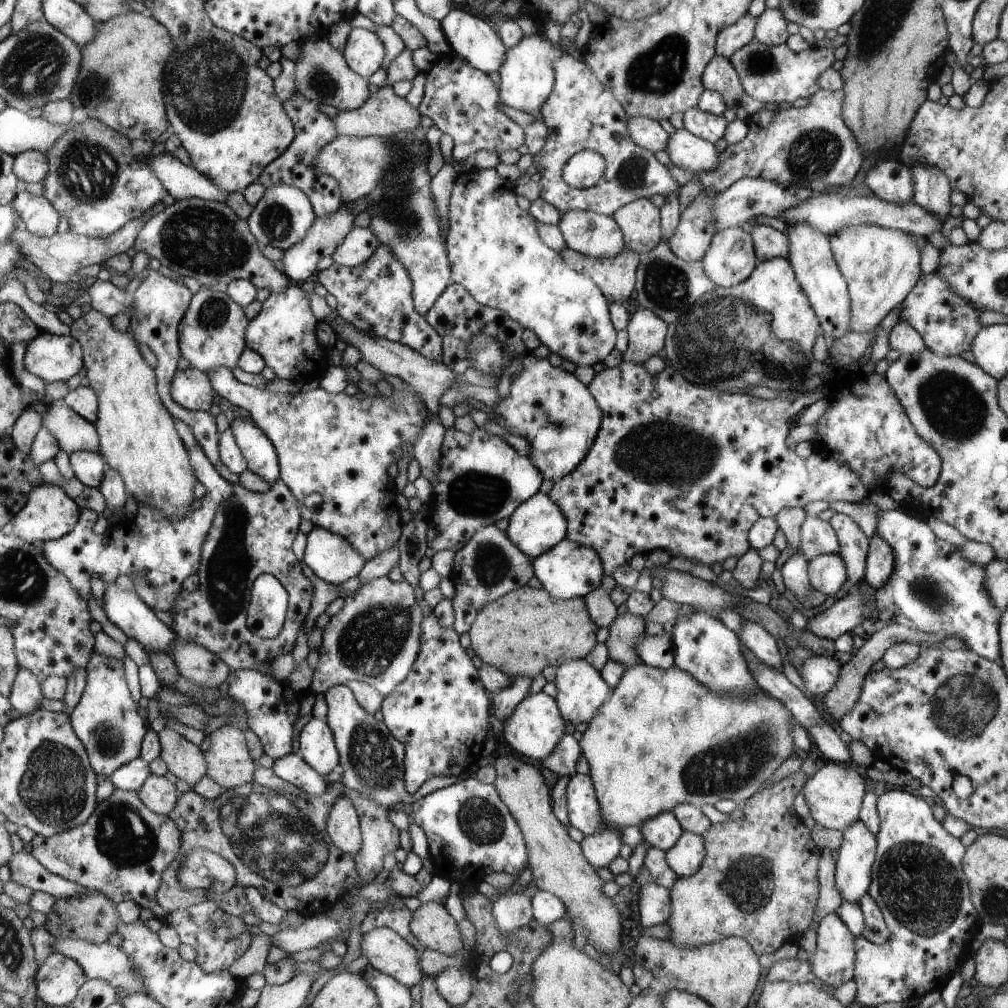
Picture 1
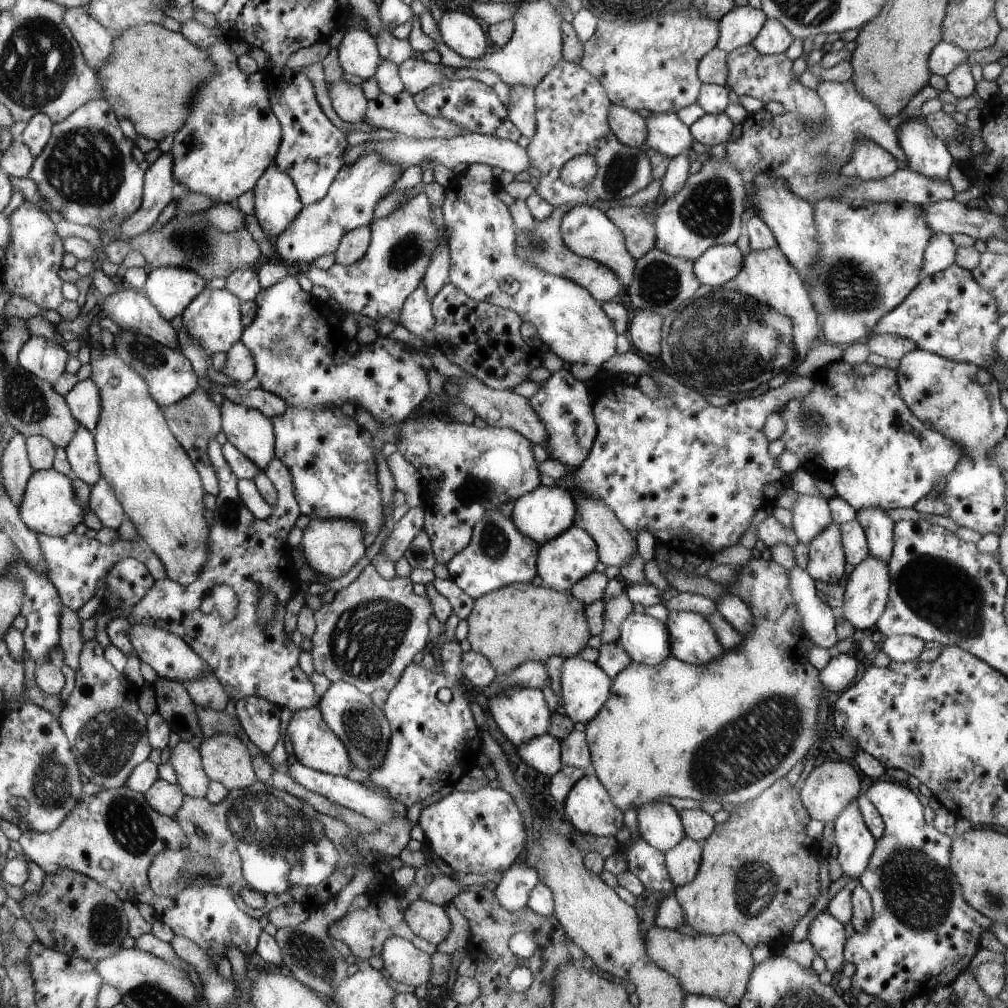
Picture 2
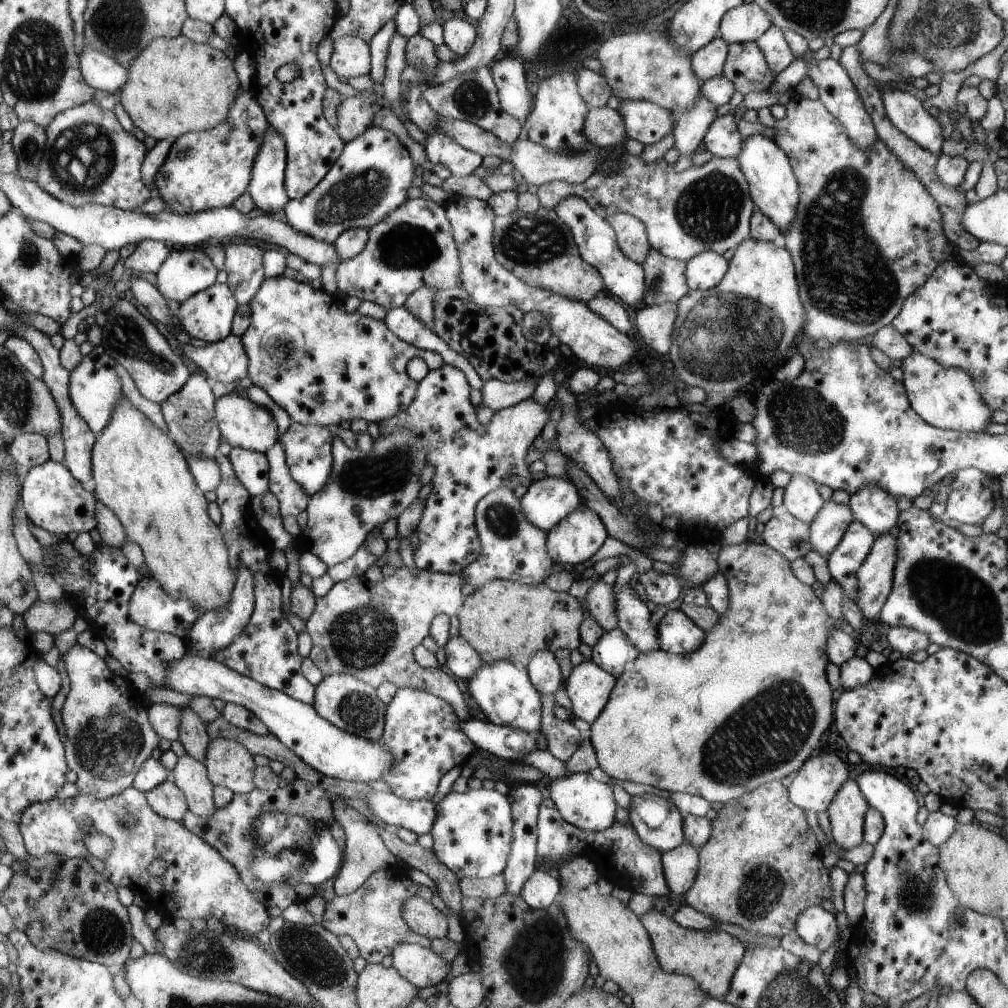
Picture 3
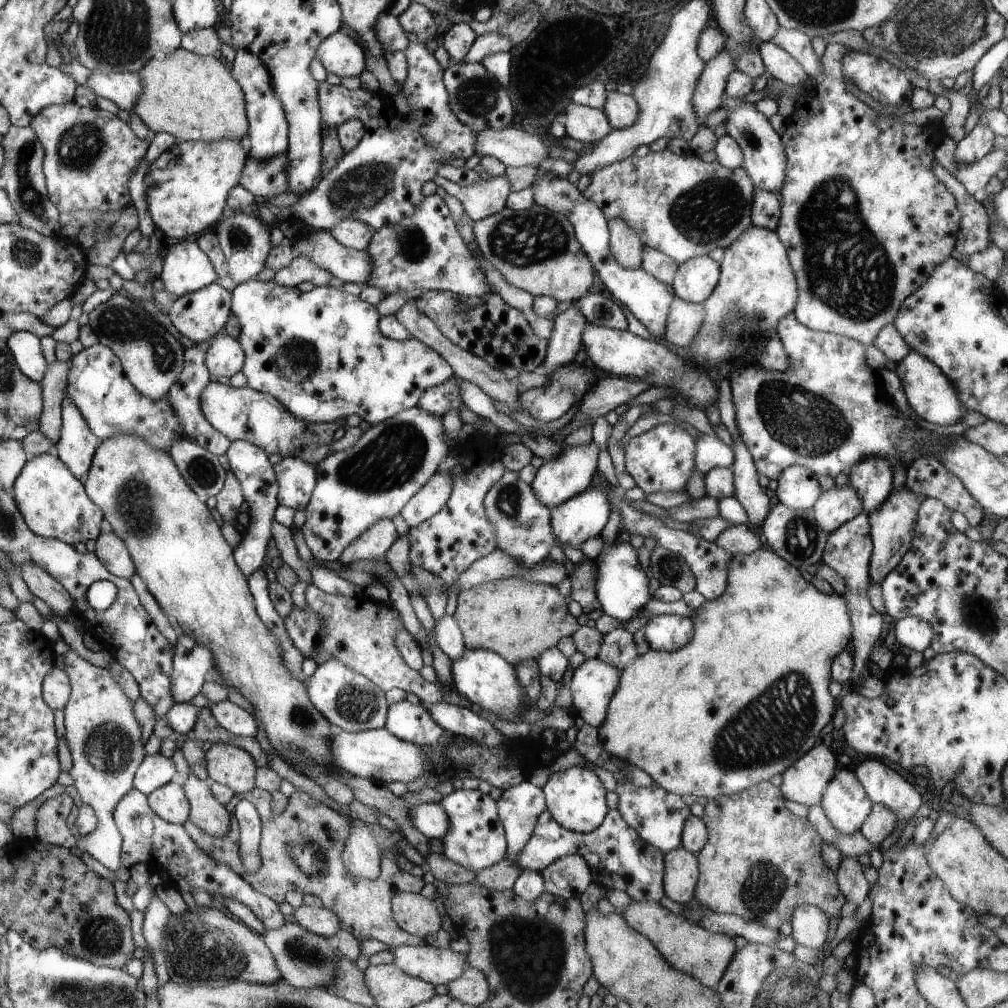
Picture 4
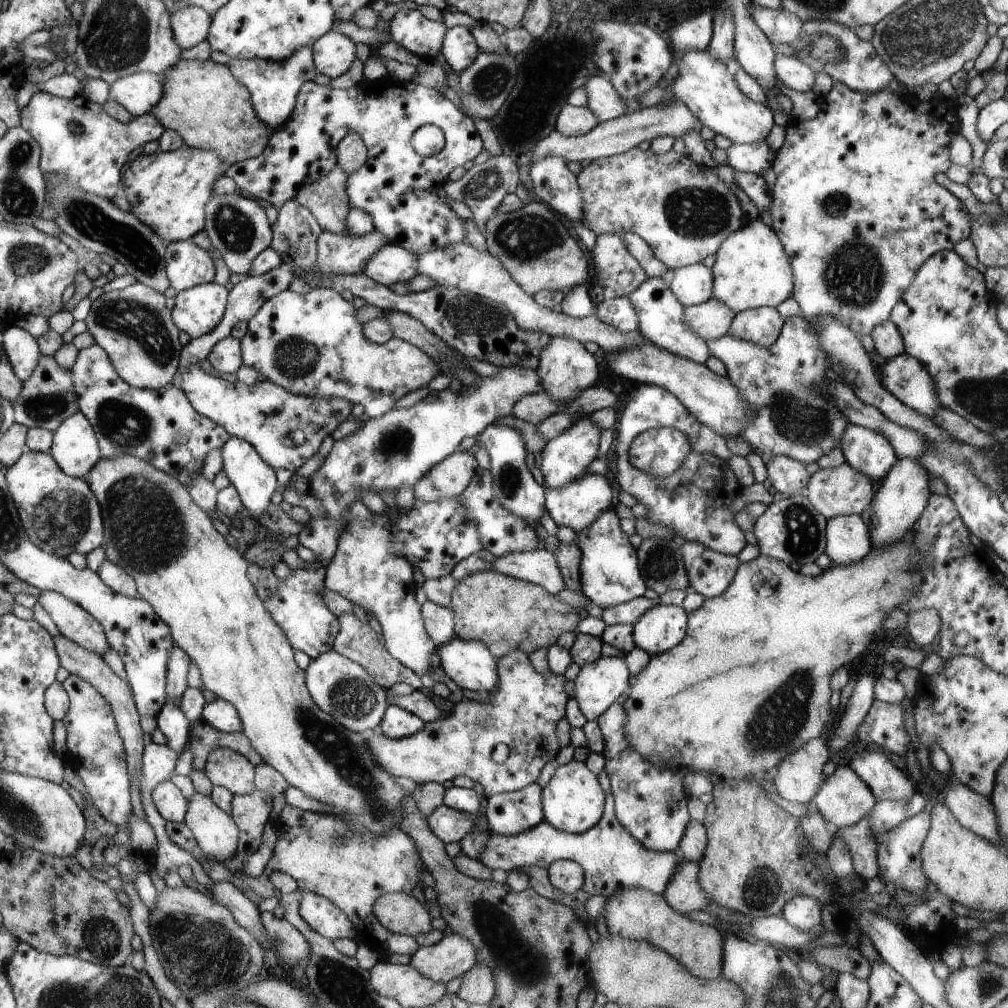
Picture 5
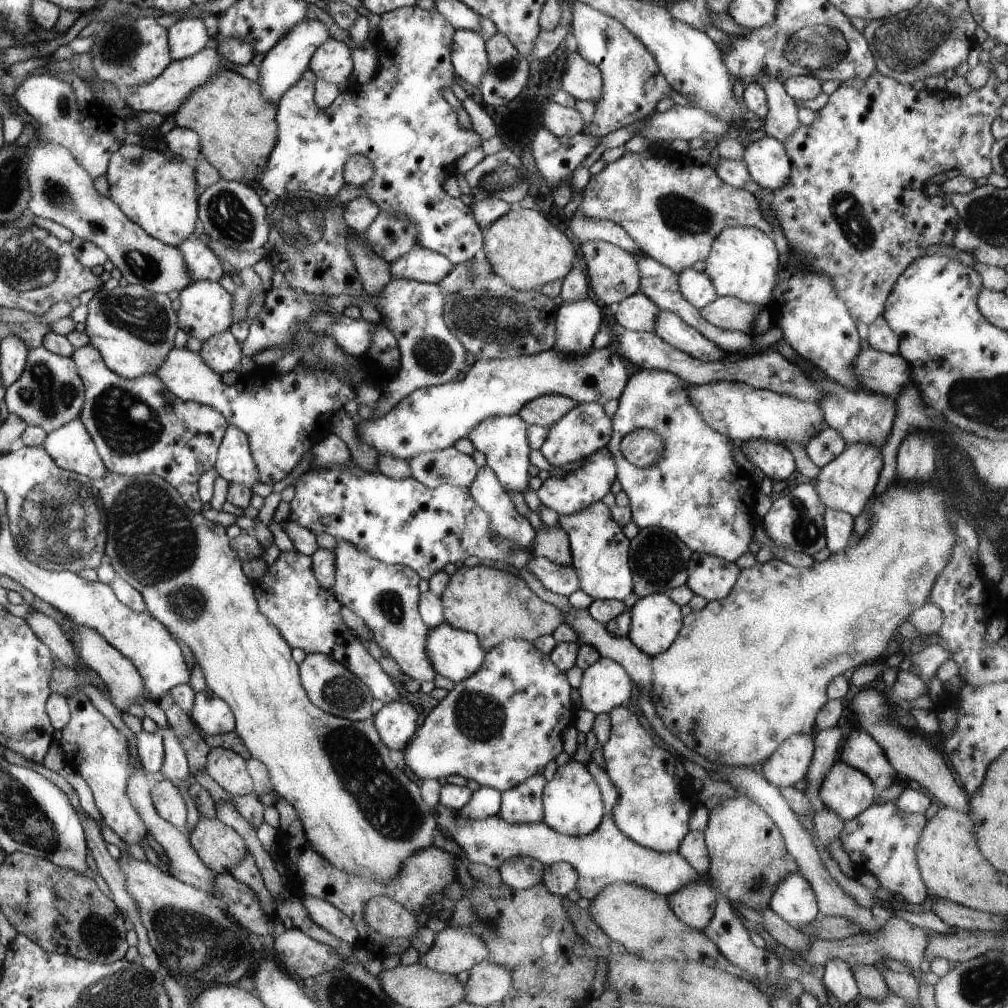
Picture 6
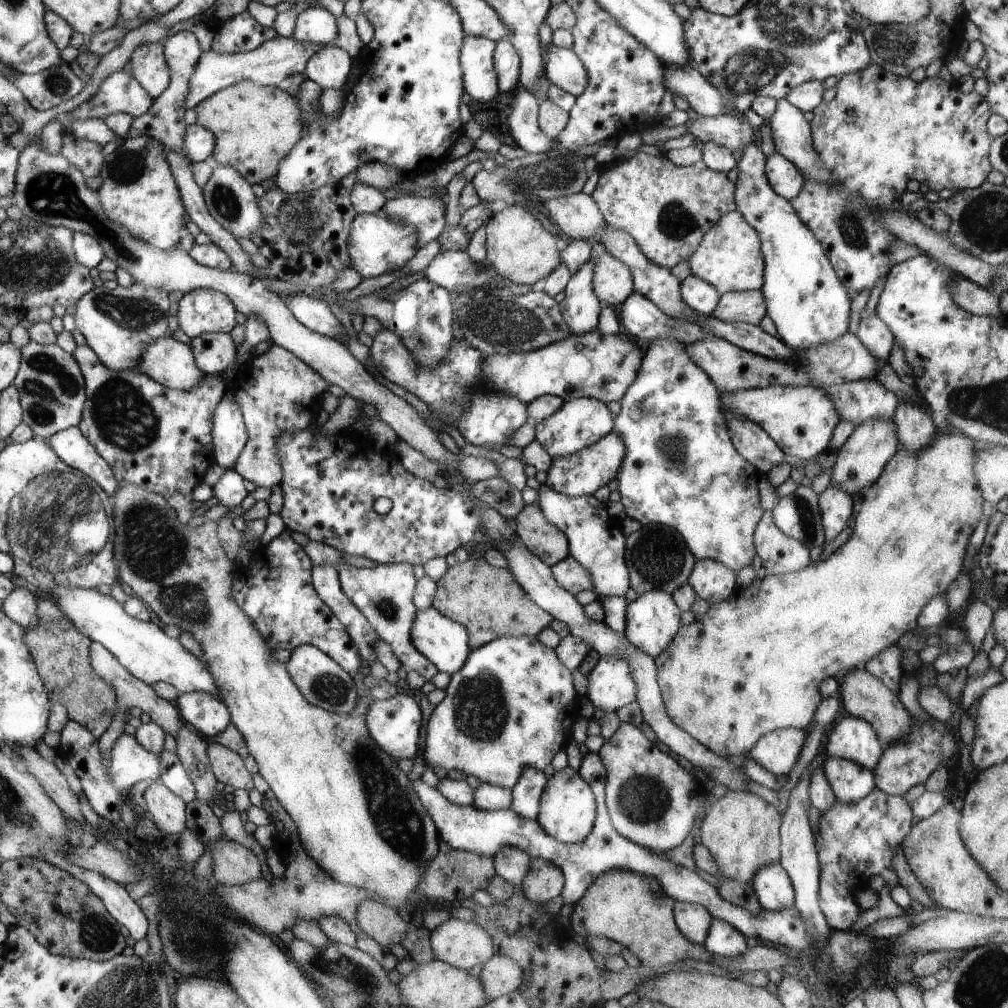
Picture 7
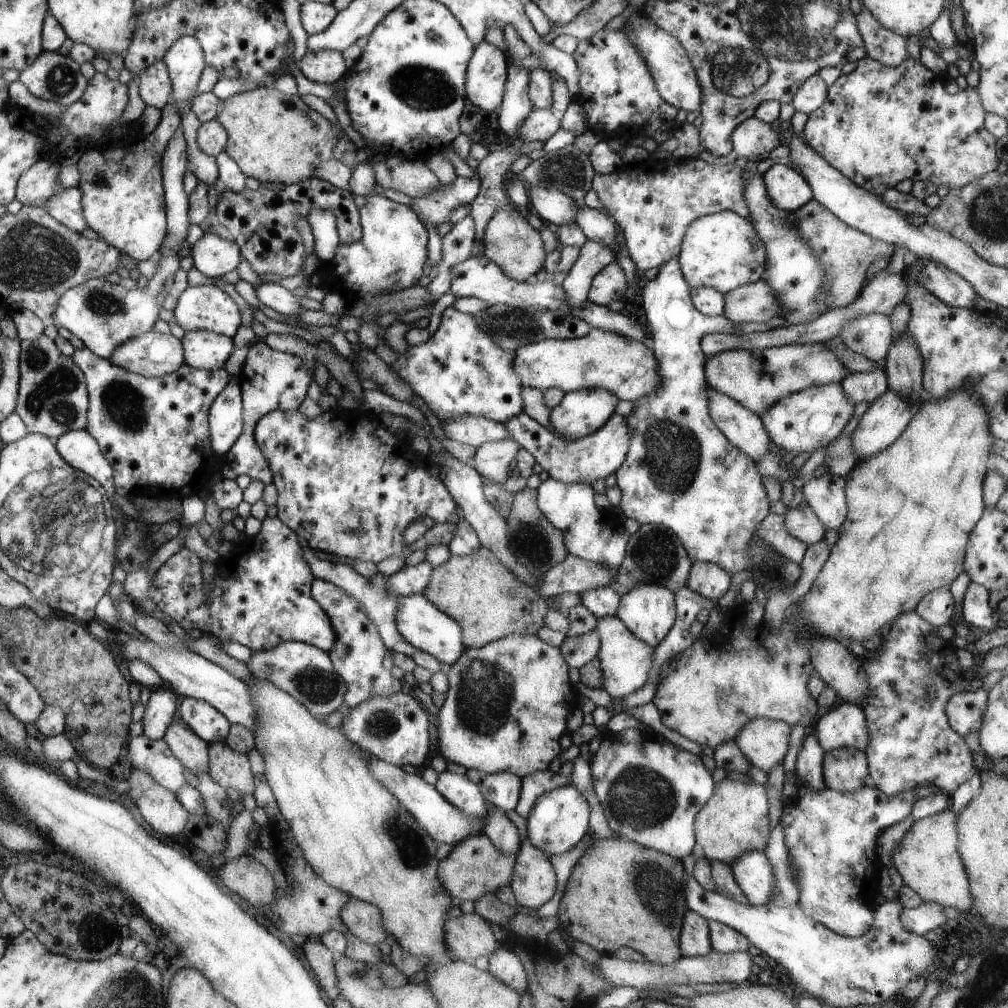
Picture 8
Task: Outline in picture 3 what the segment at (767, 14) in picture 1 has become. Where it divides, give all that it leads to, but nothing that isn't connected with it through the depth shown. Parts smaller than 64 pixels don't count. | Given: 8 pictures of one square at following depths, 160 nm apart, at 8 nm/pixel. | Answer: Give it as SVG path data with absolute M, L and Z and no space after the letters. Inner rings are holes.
M772 25L760 38L757 38L755 43L763 52L769 69L775 75L788 68L796 59L784 39L783 32L775 25Z

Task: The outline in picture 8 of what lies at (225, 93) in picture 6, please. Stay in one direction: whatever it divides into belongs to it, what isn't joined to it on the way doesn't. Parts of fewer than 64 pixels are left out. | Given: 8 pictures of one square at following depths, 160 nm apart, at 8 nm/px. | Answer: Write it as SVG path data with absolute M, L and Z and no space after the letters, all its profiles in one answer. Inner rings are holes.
M257 87L250 91L234 94L224 99L218 119L228 133L226 152L233 156L240 170L248 177L259 182L278 182L278 184L293 185L308 179L316 178L319 168L335 156L335 146L338 144L335 130L330 122L320 113L308 107L302 101L300 94L287 94L274 87Z

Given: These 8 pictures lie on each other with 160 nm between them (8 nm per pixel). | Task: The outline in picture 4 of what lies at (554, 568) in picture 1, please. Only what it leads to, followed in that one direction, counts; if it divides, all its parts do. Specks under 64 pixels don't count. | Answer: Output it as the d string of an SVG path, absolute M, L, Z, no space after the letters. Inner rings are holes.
M590 486L570 500L551 510L551 526L555 538L580 548L586 540L602 536L610 516L609 496Z

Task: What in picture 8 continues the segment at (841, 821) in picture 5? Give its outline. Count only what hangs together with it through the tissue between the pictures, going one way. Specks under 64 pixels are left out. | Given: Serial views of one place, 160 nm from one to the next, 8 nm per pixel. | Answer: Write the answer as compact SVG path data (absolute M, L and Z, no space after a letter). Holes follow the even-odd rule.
M846 747L825 753L823 779L826 788L841 793L854 792L869 784L868 778L869 768L864 751Z

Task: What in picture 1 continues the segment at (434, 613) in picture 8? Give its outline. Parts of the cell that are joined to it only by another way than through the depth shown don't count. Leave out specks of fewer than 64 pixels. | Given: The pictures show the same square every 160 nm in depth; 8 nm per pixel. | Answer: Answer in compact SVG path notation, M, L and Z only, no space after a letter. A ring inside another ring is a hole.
M543 691L530 692L526 698L513 710L510 717L504 724L504 740L522 756L534 760L542 760L548 758L558 749L562 738L567 736L565 733L565 722L559 710L559 705L555 698L546 695Z

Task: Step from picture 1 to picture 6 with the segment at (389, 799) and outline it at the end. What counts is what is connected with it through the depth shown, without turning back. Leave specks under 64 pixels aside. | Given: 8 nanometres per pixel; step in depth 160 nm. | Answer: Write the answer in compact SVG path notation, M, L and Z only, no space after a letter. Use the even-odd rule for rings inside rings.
M310 654L306 660L299 665L304 690L310 696L310 700L323 712L346 718L350 722L364 722L374 717L374 706L382 705L375 700L371 688L359 678L352 674L343 663L336 662L334 658L322 654Z

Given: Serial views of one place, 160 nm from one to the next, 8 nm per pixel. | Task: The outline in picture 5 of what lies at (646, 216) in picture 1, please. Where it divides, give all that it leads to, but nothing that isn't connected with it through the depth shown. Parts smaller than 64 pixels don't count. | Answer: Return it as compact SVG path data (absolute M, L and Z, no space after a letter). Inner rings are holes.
M621 233L597 236L592 261L596 264L598 285L615 297L626 297L647 279L647 272L639 260L628 251Z

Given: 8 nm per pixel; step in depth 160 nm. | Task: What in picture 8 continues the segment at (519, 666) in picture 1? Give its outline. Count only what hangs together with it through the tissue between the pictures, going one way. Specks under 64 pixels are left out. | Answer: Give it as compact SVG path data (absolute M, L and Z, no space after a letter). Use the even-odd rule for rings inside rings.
M482 546L467 555L451 554L444 564L433 568L423 595L459 623L466 649L477 649L511 634L535 635L545 624L550 608L534 586L525 583Z

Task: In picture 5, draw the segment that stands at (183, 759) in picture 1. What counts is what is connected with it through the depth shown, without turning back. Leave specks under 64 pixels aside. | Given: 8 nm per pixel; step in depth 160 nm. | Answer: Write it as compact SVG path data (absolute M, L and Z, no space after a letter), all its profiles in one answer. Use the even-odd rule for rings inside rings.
M194 792L185 823L195 836L197 846L218 860L230 860L238 853L241 837L231 814L218 806L210 795Z

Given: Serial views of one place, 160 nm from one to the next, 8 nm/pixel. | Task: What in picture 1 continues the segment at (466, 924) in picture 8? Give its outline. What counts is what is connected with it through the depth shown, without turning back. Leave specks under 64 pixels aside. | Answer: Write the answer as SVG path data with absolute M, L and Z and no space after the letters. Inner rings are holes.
M376 927L362 936L361 954L376 970L409 988L423 980L420 952L403 935L388 927Z

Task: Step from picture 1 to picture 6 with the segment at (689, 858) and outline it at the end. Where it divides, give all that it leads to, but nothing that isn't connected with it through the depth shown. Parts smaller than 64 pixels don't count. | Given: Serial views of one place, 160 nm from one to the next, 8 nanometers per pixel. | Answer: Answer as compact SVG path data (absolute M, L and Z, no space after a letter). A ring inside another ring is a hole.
M701 877L698 882L690 882L684 889L667 897L671 910L679 919L696 930L704 931L715 915L719 898L715 891Z

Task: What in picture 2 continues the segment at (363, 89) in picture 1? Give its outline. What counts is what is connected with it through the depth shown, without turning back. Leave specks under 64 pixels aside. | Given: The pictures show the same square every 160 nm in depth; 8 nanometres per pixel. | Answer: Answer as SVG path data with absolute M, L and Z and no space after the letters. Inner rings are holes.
M342 78L328 85L328 94L336 114L346 122L364 122L368 100L364 97L362 87L347 84Z

